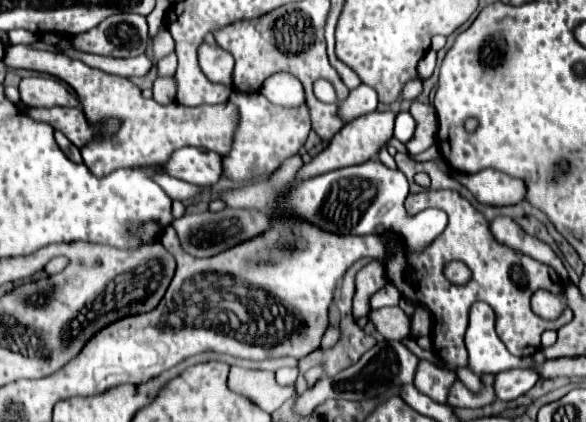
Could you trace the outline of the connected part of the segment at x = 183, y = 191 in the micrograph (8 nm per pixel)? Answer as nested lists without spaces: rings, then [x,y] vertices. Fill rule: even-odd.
[[[154,174],[152,180],[158,182],[158,186],[160,186],[164,192],[168,192],[168,196],[170,196],[172,200],[186,200],[186,198],[192,198],[196,192],[204,190],[204,188],[194,186],[194,184],[176,180],[176,178],[168,176],[168,174]]]

